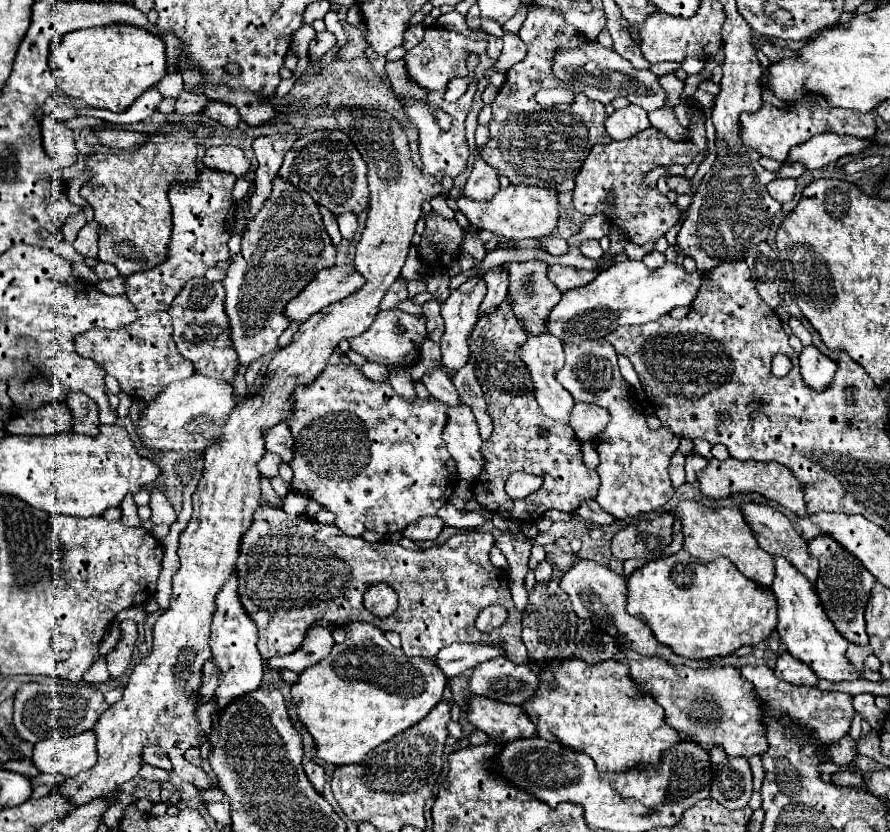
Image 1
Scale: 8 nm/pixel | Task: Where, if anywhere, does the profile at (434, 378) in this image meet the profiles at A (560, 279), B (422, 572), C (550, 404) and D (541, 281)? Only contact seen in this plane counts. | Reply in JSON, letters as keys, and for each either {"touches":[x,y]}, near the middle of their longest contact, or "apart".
{"A":"apart","B":"apart","C":"apart","D":"apart"}

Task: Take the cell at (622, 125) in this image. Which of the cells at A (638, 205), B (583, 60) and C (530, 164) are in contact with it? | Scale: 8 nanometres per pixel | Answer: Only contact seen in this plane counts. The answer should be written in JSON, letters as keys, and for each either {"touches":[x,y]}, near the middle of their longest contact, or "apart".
{"A":{"touches":[632,135]},"B":{"touches":[639,107]},"C":{"touches":[606,129]}}

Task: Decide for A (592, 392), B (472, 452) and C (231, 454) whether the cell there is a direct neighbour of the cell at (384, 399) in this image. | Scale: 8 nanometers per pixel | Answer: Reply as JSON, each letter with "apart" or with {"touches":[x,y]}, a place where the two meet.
{"A":"apart","B":{"touches":[446,446]},"C":{"touches":[298,387]}}

